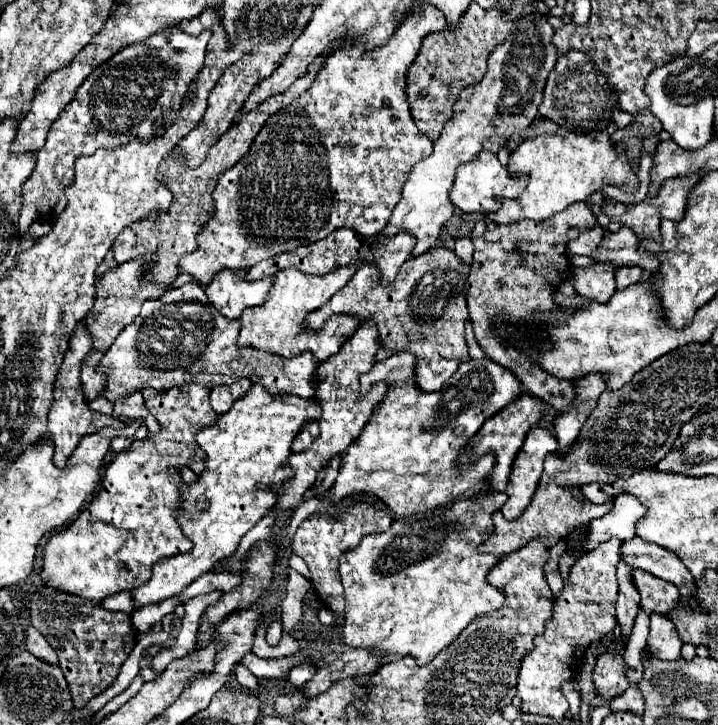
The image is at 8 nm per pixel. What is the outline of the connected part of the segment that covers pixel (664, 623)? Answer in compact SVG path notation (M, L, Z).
M650 615L650 635L648 649L658 659L680 659L680 637L672 631L672 623L664 615Z

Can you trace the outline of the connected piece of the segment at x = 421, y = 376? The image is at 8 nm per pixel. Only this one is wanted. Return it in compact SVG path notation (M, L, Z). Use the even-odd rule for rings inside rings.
M438 247L420 255L420 259L408 259L396 279L388 287L376 283L376 271L360 265L354 277L318 311L312 311L304 327L308 331L320 331L330 315L356 315L360 323L374 321L378 327L378 341L388 353L408 351L416 357L414 383L420 391L440 391L442 385L456 373L462 361L468 361L468 347L464 339L464 325L468 319L464 299L464 279L468 279L470 267L466 267L454 251Z

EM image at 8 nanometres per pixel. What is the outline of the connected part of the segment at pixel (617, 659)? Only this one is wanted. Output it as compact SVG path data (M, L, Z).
M616 641L600 655L592 673L596 695L606 701L622 695L630 687L626 679L624 659L622 655L612 655L612 651L616 651Z

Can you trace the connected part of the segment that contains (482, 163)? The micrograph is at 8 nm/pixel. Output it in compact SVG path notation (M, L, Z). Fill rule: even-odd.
M482 151L474 161L460 165L456 171L456 179L454 179L454 187L450 193L450 201L454 207L458 207L460 211L466 213L474 213L474 211L496 211L500 207L500 198L515 198L526 188L528 179L526 177L510 177L508 169L504 165L500 165L498 157L490 151Z

